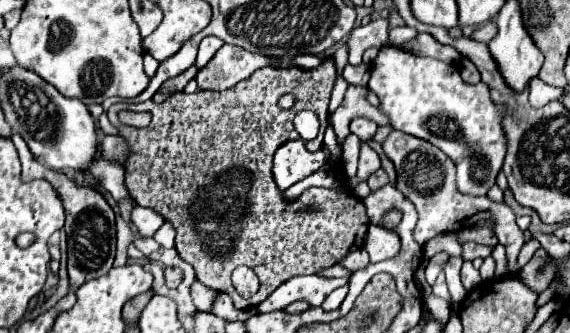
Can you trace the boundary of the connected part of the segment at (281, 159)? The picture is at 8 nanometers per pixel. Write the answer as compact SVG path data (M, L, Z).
M302 140L282 144L274 154L274 178L280 190L290 188L298 180L314 174L322 164L328 162L328 150L308 152Z

